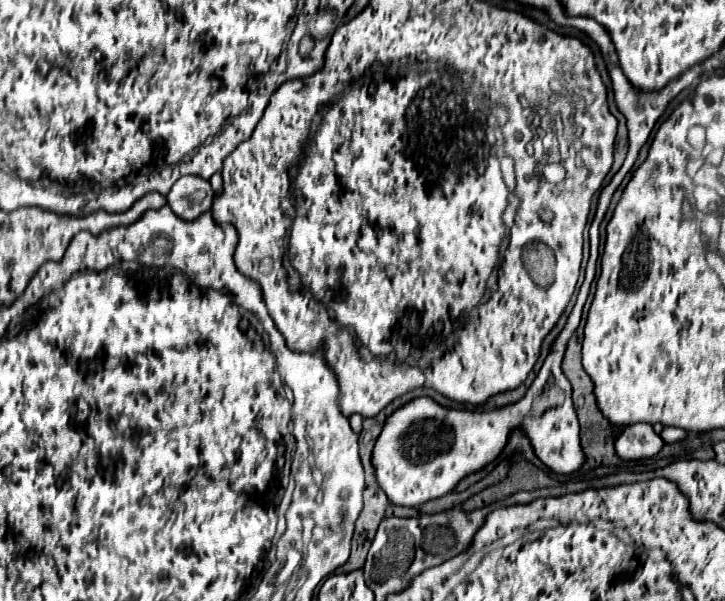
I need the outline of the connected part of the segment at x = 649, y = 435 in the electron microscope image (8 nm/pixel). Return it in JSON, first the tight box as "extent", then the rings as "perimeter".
{"extent":[614,424,664,460],"perimeter":[[[632,424],[622,430],[614,445],[620,458],[638,460],[638,458],[648,458],[648,456],[654,456],[656,452],[660,452],[664,442],[652,430],[652,426]]]}

